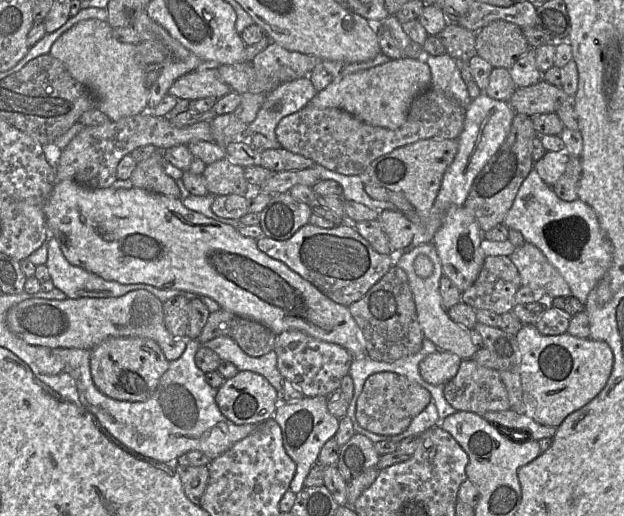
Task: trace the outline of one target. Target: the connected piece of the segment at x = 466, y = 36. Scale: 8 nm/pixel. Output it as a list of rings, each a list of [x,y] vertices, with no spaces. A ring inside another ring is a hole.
[[[449,23],[436,37],[442,42],[449,54],[457,63],[467,63],[477,55],[476,32]]]

